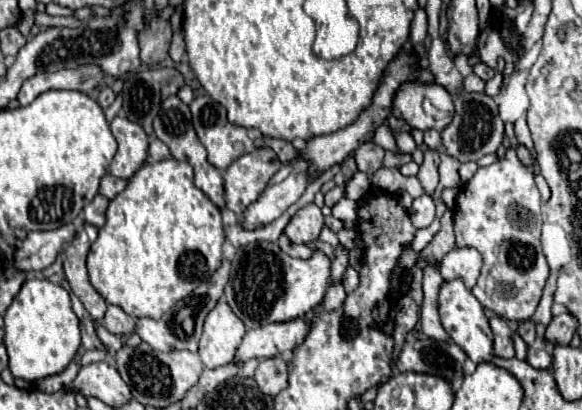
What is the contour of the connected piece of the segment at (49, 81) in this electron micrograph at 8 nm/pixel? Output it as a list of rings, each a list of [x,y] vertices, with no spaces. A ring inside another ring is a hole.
[[[85,64],[77,70],[63,68],[57,72],[41,72],[23,82],[17,100],[21,102],[21,106],[27,106],[47,90],[77,90],[83,94],[91,94],[99,86],[101,76],[103,72],[97,64]]]

